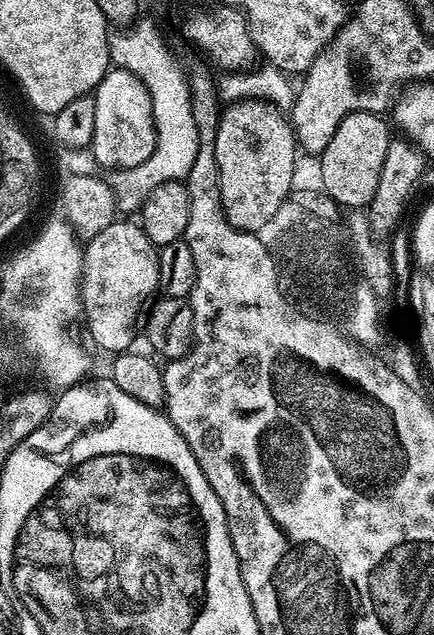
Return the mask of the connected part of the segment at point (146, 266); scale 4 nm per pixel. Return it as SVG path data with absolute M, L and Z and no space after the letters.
M117 219L106 227L106 231L98 231L98 235L90 238L82 252L84 265L80 268L80 304L83 324L88 324L93 343L105 349L108 355L131 350L136 316L140 308L142 313L149 304L153 296L151 293L155 294L158 289L157 246L135 220Z

